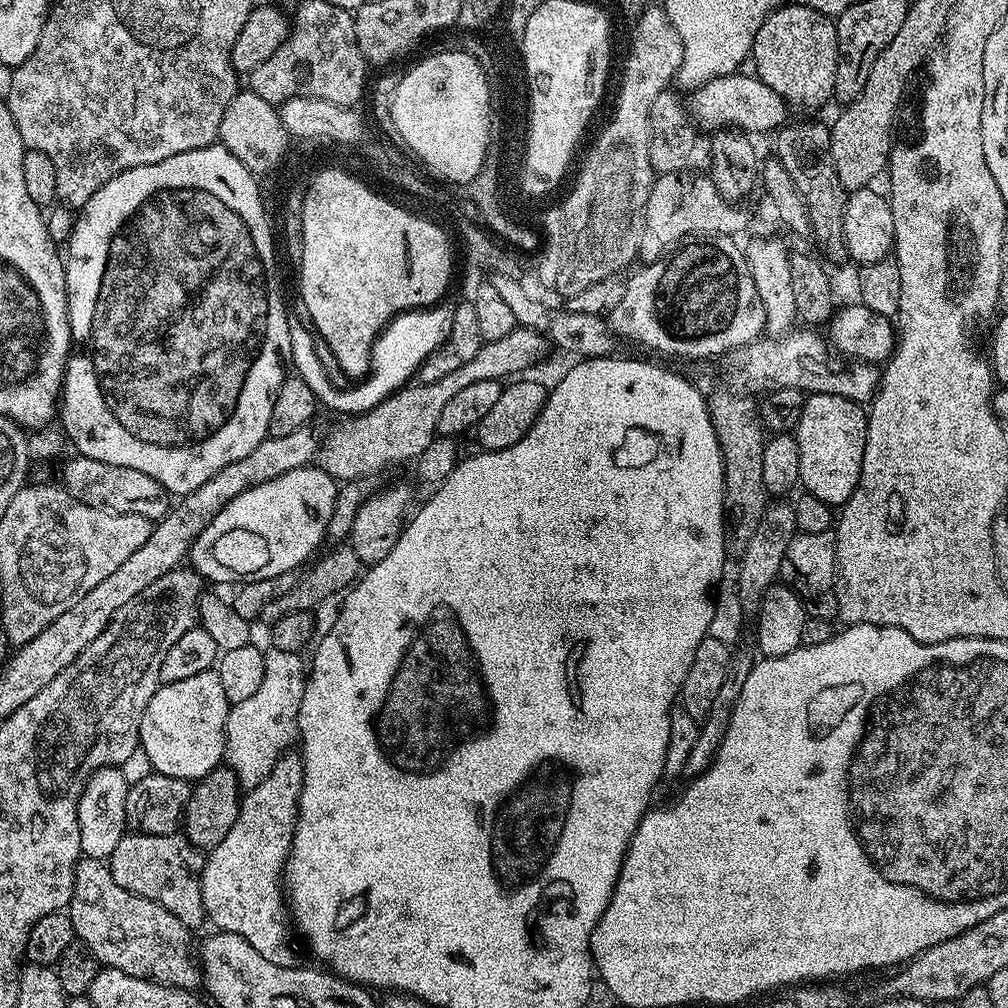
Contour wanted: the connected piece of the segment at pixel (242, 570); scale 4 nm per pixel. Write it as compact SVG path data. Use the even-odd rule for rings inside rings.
M309 466L290 470L290 474L282 474L282 478L262 482L262 486L254 486L238 494L234 502L222 506L222 514L218 514L218 518L214 518L214 522L210 522L210 526L206 526L206 530L202 530L194 542L190 553L191 567L205 581L213 580L216 584L231 586L296 572L299 564L307 565L321 551L320 543L328 536L328 523L330 514L334 514L337 491L338 481L334 477L326 474L319 466Z

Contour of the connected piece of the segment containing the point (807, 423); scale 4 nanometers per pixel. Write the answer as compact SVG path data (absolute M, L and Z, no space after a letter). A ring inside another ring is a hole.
M811 393L802 406L802 414L794 429L794 437L798 446L798 470L800 471L799 487L807 495L822 498L822 502L833 506L842 506L858 486L858 478L862 474L862 454L866 450L866 434L868 433L868 414L861 405L853 400L842 398L838 394Z

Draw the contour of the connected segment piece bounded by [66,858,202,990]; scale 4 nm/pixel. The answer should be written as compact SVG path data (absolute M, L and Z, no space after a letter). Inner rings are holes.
M84 858L76 865L74 894L66 911L76 931L76 940L86 945L103 967L117 968L122 970L122 974L146 978L171 988L192 990L197 987L195 984L201 983L200 965L194 959L193 933L181 920L174 918L170 910L158 906L158 902L150 902L150 898L142 898L138 894L130 894L130 890L122 890L122 886L114 882L114 874L110 874L105 861Z

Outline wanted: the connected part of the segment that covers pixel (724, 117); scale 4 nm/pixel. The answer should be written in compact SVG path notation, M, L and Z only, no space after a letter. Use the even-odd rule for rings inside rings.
M737 70L728 76L716 77L691 93L690 116L701 129L702 127L712 128L711 130L729 128L745 134L768 131L771 133L789 119L788 101L774 94L774 90L770 90L770 86L766 86L766 82L762 82L759 76L755 74L743 76L742 73L743 71Z

